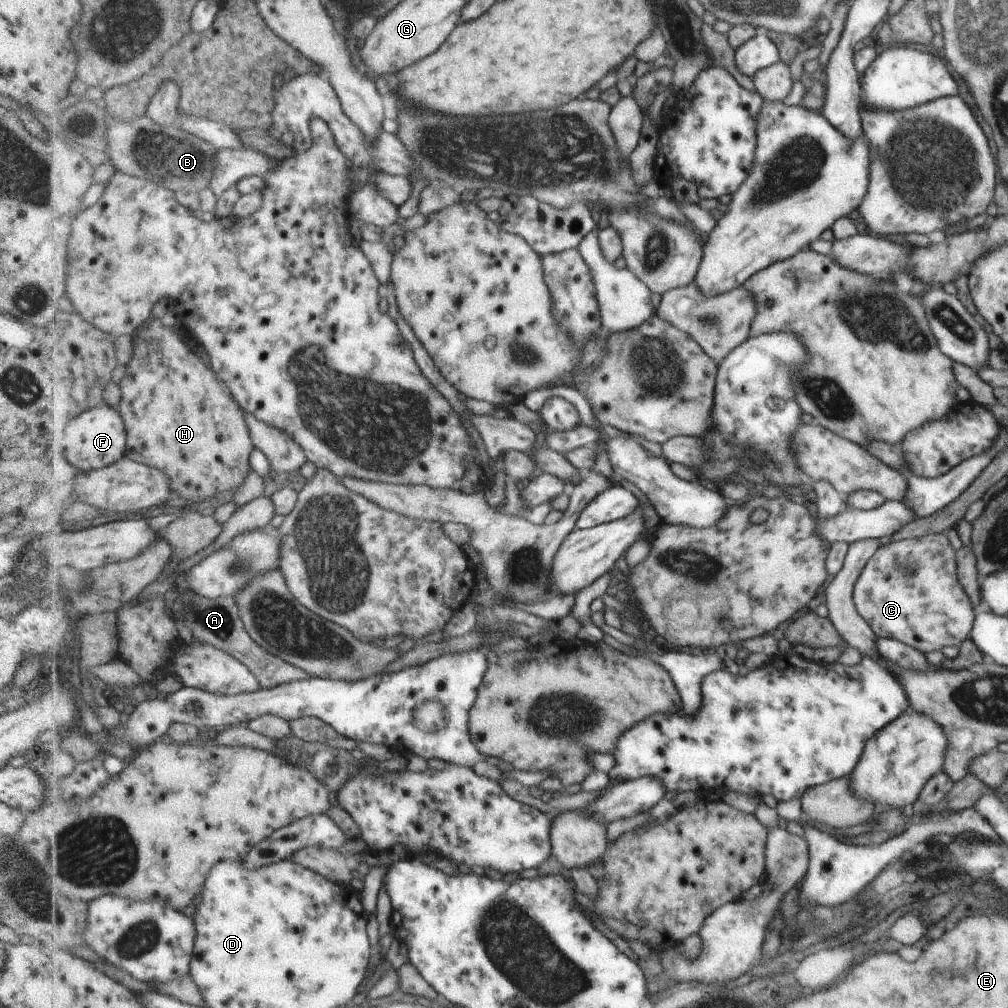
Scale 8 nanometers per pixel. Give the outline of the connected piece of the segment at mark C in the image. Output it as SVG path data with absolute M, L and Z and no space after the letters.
M943 533L879 545L852 588L852 601L875 637L892 638L920 650L922 654L944 646L957 647L968 638L974 622L971 603L955 578L951 546Z

